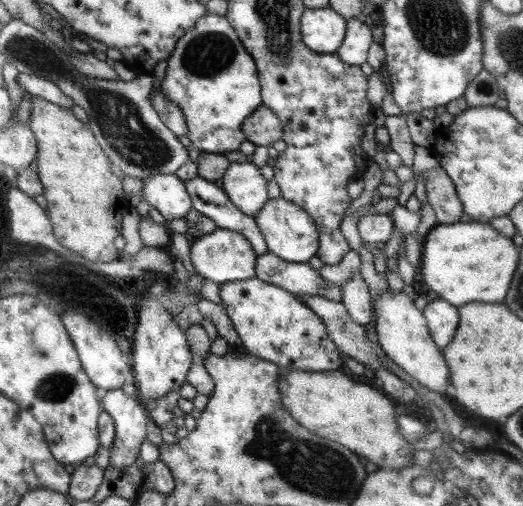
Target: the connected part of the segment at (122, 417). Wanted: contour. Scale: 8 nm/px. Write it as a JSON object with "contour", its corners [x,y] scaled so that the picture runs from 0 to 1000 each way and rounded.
{"contour":[[[231,769],[205,771],[191,802],[218,840],[218,870],[205,923],[239,927],[266,901],[266,879],[279,864],[283,814],[260,783],[245,785]]]}

